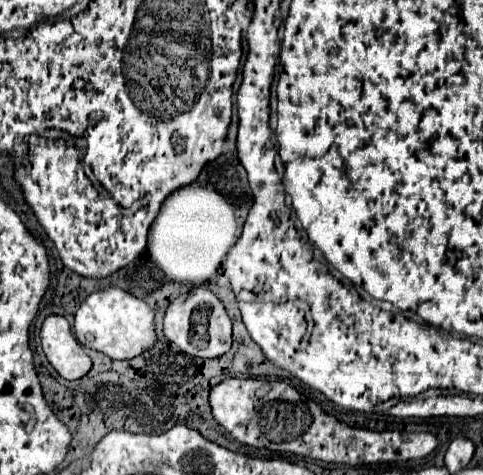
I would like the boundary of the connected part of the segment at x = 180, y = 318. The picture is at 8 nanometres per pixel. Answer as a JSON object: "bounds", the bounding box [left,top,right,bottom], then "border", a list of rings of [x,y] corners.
{"bounds":[164,288,232,358],"border":[[[194,288],[178,296],[164,314],[164,336],[174,342],[182,352],[198,358],[218,358],[230,350],[232,322],[222,302],[208,288]]]}

